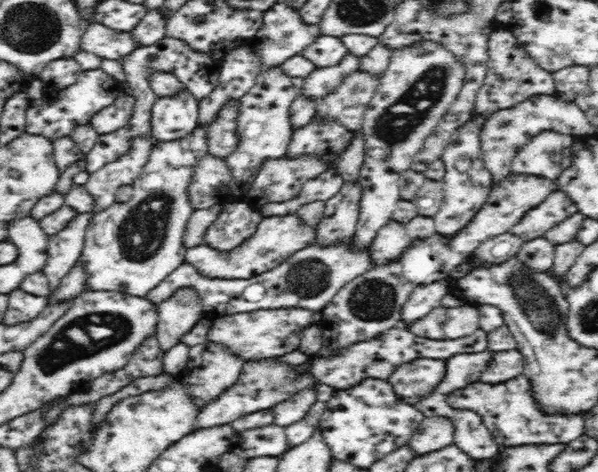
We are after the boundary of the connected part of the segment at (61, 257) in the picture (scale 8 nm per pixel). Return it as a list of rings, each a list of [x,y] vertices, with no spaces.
[[[78,212],[68,225],[50,237],[46,248],[47,258],[43,267],[44,275],[50,282],[51,291],[58,287],[60,280],[67,274],[84,249],[85,235],[92,219],[90,212]]]

